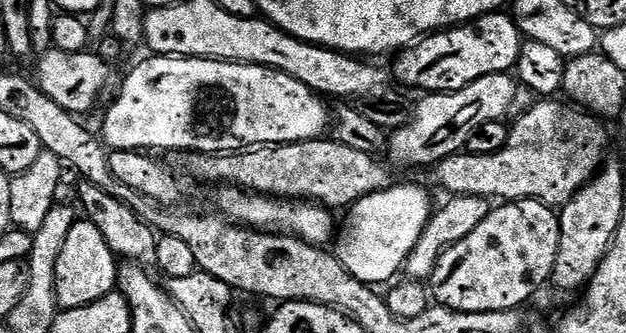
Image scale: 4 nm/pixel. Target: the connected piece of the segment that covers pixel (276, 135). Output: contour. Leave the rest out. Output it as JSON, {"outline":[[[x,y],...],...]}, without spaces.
{"outline":[[[148,55],[141,65],[136,65],[128,73],[124,87],[116,103],[104,117],[104,135],[102,141],[112,151],[152,151],[148,149],[172,149],[186,153],[238,153],[257,148],[261,145],[289,145],[299,141],[319,141],[330,129],[330,109],[327,109],[325,98],[315,93],[310,87],[298,83],[290,75],[277,69],[267,69],[261,65],[241,65],[235,61],[210,61],[206,57],[161,57]]]}

